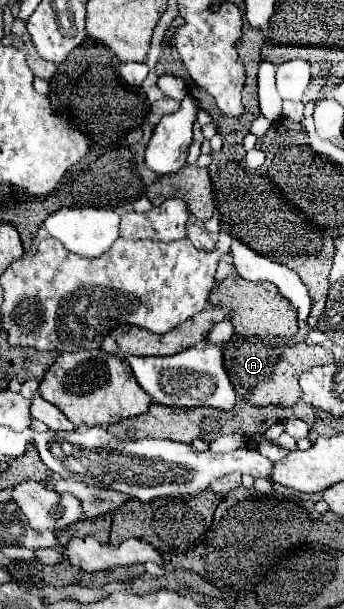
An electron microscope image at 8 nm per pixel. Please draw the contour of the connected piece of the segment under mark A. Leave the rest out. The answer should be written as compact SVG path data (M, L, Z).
M234 336L226 348L226 368L230 374L230 380L238 392L240 398L254 406L268 406L268 404L280 404L280 406L294 406L300 396L300 384L298 376L304 370L290 370L290 354L274 354L274 342L272 338L254 338L246 340L242 336Z

